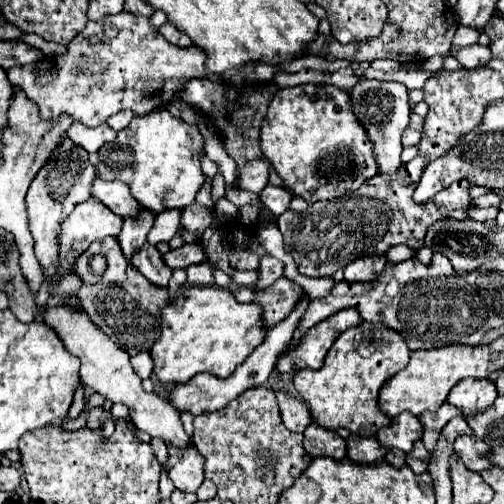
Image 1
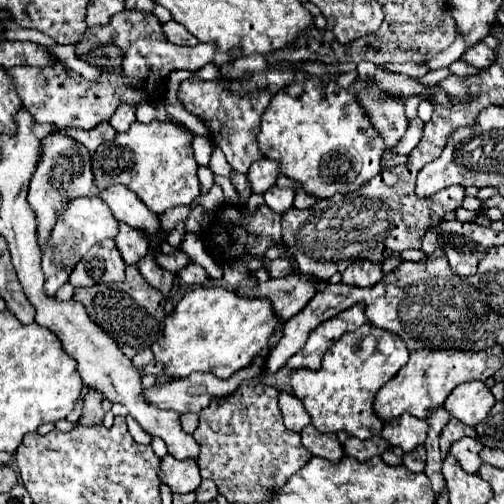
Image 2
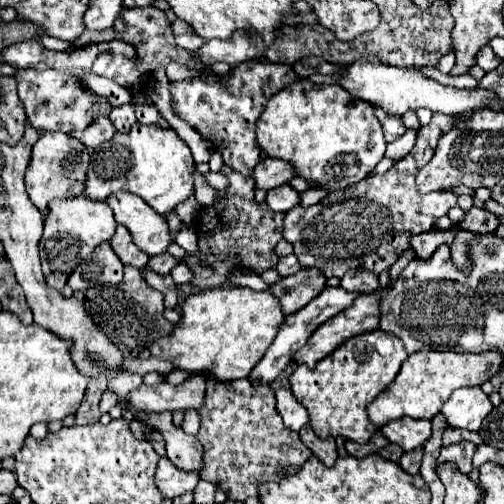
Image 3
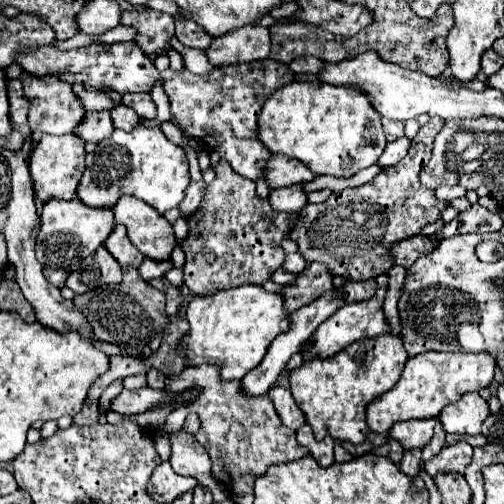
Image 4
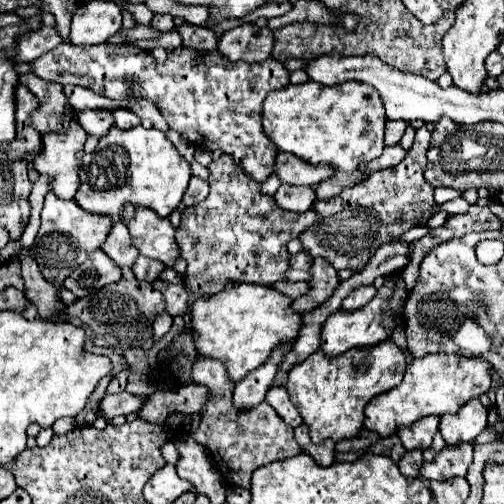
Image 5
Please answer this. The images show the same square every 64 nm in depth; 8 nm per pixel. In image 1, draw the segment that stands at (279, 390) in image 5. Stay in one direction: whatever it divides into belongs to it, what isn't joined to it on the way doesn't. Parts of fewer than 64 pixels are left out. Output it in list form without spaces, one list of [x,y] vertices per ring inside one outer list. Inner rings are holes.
[[[278,392],[278,404],[280,404],[282,422],[288,430],[304,432],[304,428],[312,422],[308,406],[300,398],[286,392]]]

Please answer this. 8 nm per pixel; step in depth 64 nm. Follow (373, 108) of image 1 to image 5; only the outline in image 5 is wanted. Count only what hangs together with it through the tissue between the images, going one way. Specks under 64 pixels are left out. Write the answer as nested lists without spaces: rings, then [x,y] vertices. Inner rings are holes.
[[[394,120],[386,124],[386,144],[398,144],[400,134],[404,134],[406,130],[406,122],[402,120]]]

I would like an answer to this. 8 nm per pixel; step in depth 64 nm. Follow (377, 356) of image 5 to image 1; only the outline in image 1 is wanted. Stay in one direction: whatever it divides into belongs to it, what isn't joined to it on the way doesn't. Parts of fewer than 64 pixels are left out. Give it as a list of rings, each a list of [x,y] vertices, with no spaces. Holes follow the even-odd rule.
[[[362,322],[340,334],[328,350],[320,370],[298,370],[294,388],[308,404],[314,424],[326,430],[346,428],[358,436],[374,436],[380,428],[390,424],[390,418],[378,408],[378,390],[408,364],[408,358],[410,350],[398,332],[392,332],[382,324]],[[386,338],[390,344],[386,344]]]

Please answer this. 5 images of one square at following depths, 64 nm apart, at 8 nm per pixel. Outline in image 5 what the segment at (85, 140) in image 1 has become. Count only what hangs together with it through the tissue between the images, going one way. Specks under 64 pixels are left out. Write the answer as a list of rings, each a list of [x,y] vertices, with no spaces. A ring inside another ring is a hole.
[[[82,110],[78,120],[88,134],[96,136],[104,136],[114,126],[114,116],[110,110]]]

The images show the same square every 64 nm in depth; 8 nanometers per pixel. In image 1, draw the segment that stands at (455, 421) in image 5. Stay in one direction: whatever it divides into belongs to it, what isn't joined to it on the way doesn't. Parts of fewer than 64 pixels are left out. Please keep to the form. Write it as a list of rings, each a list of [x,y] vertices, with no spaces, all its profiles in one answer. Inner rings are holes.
[[[462,380],[448,396],[448,404],[458,408],[464,416],[474,416],[490,408],[496,400],[496,386],[488,380]]]

